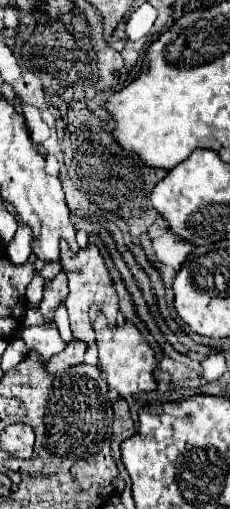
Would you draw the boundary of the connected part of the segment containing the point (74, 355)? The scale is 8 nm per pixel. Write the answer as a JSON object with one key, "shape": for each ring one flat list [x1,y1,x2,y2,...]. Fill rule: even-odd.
{"shape":[[78,340,68,342,66,348,64,348,60,354,56,354,56,356,52,356,52,358,48,360,46,370,48,370,50,374,56,374,56,372,60,372,60,370,68,370,68,368,72,368,72,366,76,366,76,364,82,364,82,362,84,362,86,348,88,348,88,346,86,346,84,342,78,342]]}

